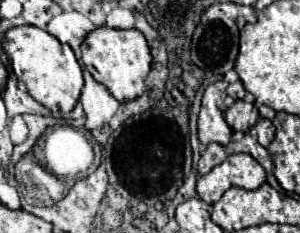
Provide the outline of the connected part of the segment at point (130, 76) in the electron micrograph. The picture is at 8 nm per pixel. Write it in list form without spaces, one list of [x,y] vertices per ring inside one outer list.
[[[95,28],[91,36],[83,42],[81,60],[91,76],[107,86],[107,90],[121,102],[133,100],[145,92],[145,78],[151,70],[151,52],[147,46],[145,36],[131,28],[131,30],[115,30],[115,28]]]

